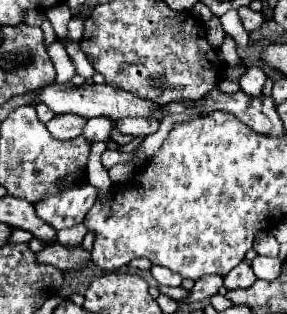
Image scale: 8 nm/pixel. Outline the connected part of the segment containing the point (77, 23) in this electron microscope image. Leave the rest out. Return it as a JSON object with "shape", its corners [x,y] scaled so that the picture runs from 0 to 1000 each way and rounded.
{"shape":[[[254,51],[247,57],[247,70],[240,70],[240,83],[233,83],[233,115],[213,127],[213,140],[226,140],[226,134],[275,134],[282,127],[282,102],[289,102],[289,64],[282,57],[268,57],[268,51]]]}

